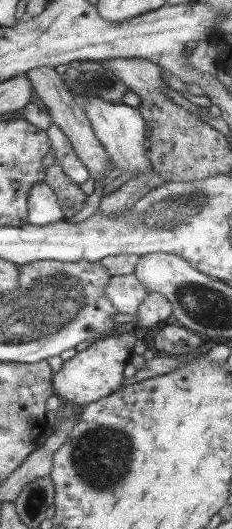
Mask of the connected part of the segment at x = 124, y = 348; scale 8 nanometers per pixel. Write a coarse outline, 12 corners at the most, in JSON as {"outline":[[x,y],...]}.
{"outline":[[132,332],[95,340],[51,377],[64,403],[119,390]]}

